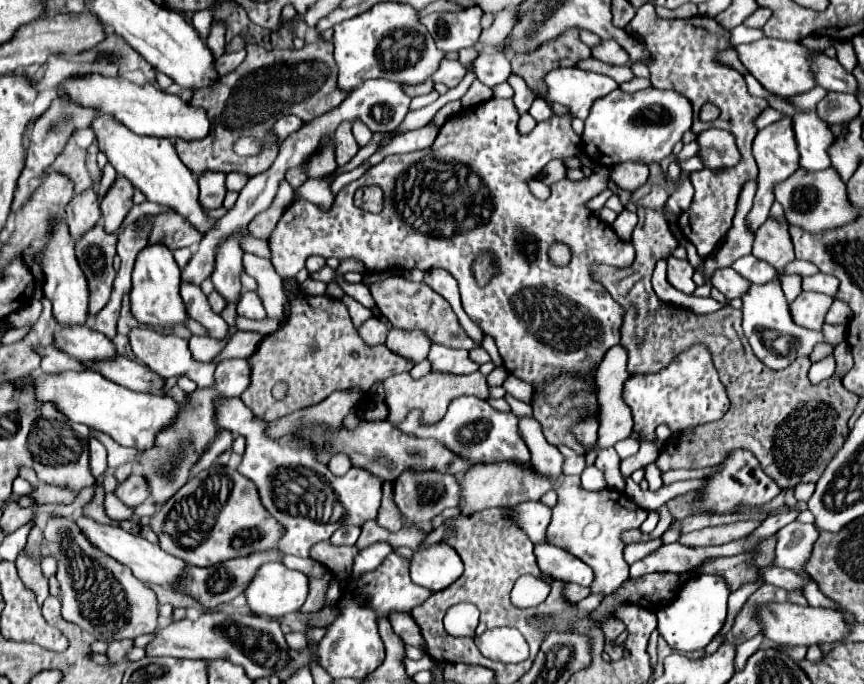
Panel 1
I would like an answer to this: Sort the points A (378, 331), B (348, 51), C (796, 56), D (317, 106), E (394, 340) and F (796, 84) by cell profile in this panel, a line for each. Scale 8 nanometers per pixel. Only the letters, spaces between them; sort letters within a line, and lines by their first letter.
A
B
C F
D
E

